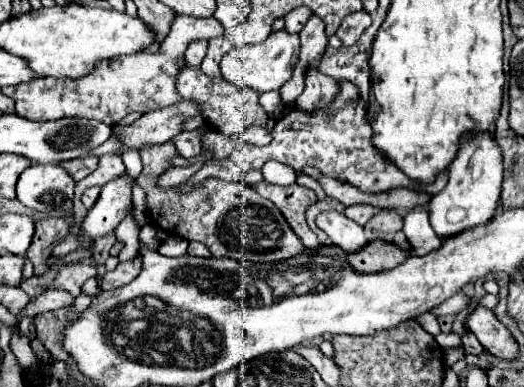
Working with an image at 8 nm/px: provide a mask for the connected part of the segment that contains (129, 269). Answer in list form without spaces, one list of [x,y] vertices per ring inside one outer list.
[[[135,257],[131,261],[123,261],[113,271],[105,273],[105,277],[101,281],[101,287],[103,287],[103,291],[123,287],[123,285],[131,283],[139,275],[139,271],[141,271],[141,259],[139,257]]]

